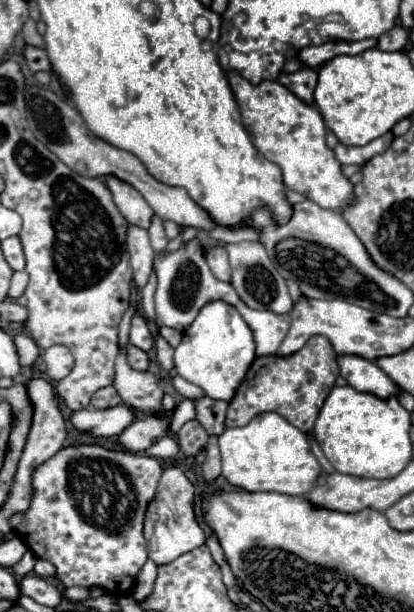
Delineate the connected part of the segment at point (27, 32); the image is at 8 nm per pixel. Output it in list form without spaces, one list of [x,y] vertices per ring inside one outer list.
[[[28,19],[28,21],[24,23],[24,27],[22,27],[22,37],[24,37],[24,41],[26,41],[28,45],[38,47],[38,49],[44,49],[44,39],[42,39],[42,35],[40,35],[38,29],[36,29],[36,21],[34,21],[34,19]]]

